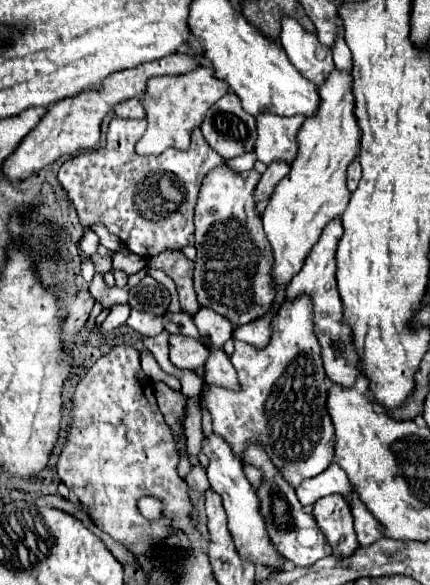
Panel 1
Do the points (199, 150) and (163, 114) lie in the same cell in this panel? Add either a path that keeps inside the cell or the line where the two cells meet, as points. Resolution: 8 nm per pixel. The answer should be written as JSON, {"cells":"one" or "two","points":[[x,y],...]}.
{"cells":"two","points":[[149,156],[159,156],[161,153],[164,153],[166,150],[169,150],[170,148],[187,151],[191,144],[192,132],[196,128],[200,127]]}

